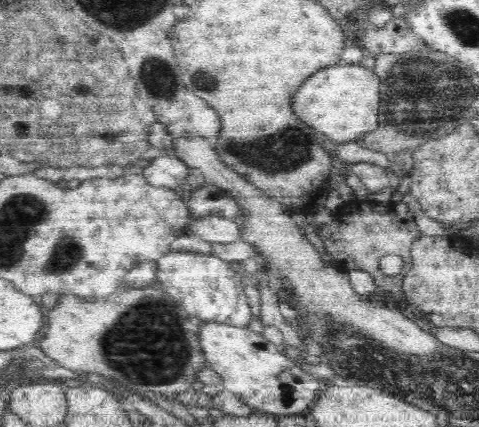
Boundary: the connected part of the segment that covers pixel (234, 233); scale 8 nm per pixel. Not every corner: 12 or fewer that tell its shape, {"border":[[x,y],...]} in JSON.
{"border":[[197,218],[188,231],[209,243],[242,239],[234,220]]}

